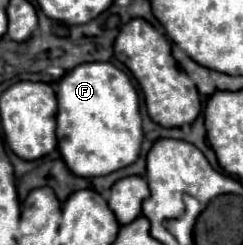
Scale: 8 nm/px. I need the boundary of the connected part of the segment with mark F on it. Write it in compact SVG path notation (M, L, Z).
M109 62L79 64L57 84L59 152L75 176L107 176L139 158L144 140L139 96L129 76Z

